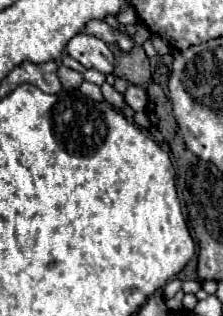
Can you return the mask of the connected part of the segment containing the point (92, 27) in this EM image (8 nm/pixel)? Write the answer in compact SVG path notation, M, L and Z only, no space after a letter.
M93 19L93 21L85 23L83 33L89 33L89 35L93 35L93 37L105 41L105 43L117 43L121 39L121 33L117 29L109 27L105 21L99 21L99 19Z

